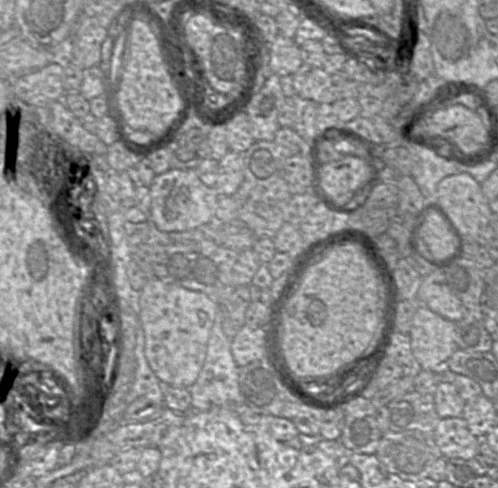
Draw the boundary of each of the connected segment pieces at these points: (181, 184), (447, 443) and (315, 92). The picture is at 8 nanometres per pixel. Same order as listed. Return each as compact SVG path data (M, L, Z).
M174 169L156 175L149 186L150 216L155 226L164 232L194 230L215 220L219 195L214 187L206 186L195 169Z
M462 416L440 419L434 440L446 459L471 460L480 453L481 439L471 433Z
M303 63L297 71L292 75L293 89L294 93L298 94L301 98L314 101L317 104L327 104L321 103L321 94L324 90L332 86L332 81L330 74L326 73L322 68L313 67L312 65Z

